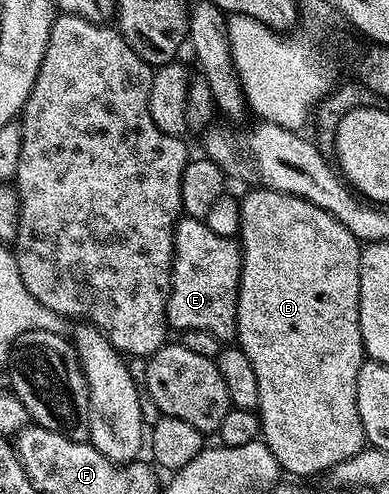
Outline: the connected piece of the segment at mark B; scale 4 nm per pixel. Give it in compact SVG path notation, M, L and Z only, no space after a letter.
M260 186L249 190L246 196L240 197L241 201L241 231L239 243L241 246L241 281L237 291L237 334L236 343L251 358L251 367L255 370L255 378L259 378L259 402L256 411L261 422L261 436L266 446L278 460L281 470L290 472L290 477L305 478L301 476L317 476L328 473L329 469L359 454L366 447L367 441L363 422L359 418L359 406L357 405L357 379L359 370L365 363L365 347L361 337L359 326L359 258L362 245L327 210L315 206L298 196L276 192L270 188Z

